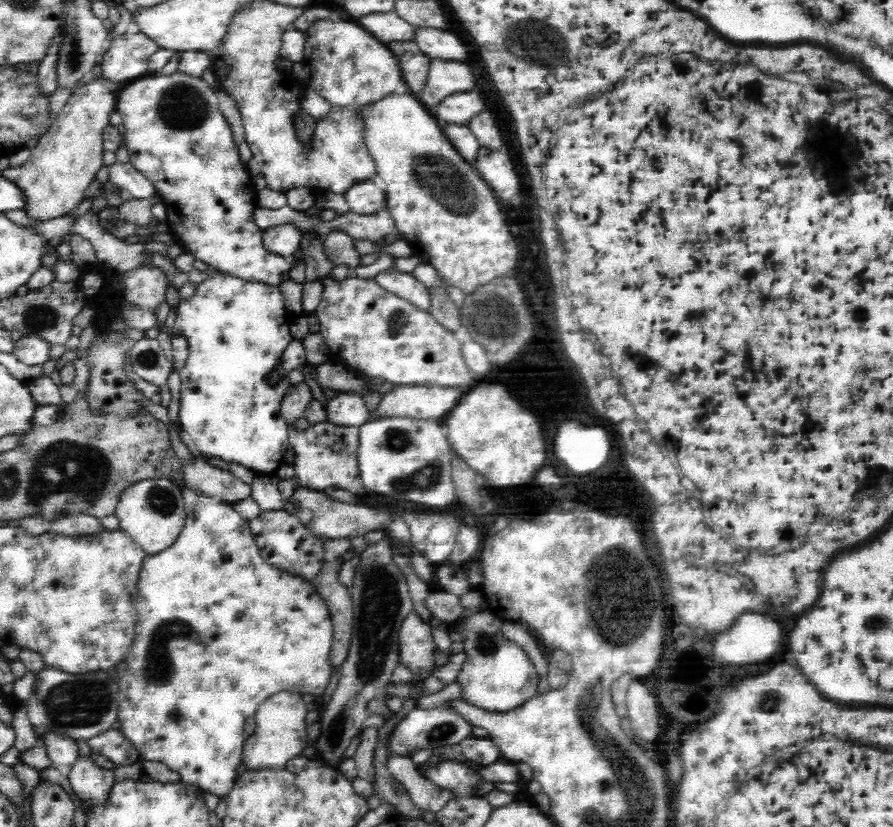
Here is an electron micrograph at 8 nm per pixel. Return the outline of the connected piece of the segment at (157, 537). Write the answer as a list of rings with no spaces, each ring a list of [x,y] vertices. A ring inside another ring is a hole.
[[[166,478],[142,480],[124,490],[116,503],[115,516],[120,528],[139,544],[147,555],[155,555],[174,544],[186,522],[185,502],[182,492]]]

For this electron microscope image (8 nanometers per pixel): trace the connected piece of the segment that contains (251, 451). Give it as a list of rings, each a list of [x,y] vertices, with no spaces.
[[[220,271],[196,285],[196,292],[188,300],[180,300],[172,336],[182,335],[188,339],[188,360],[179,370],[178,427],[186,430],[203,458],[222,466],[236,463],[260,475],[276,474],[284,464],[289,426],[280,408],[291,384],[288,376],[282,376],[276,384],[269,384],[267,378],[280,364],[284,349],[293,340],[290,328],[297,317],[286,309],[278,286],[247,281]]]

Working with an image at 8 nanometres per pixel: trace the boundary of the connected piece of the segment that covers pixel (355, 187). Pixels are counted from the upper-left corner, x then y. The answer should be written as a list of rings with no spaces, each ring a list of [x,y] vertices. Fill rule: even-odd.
[[[370,180],[353,184],[343,195],[352,213],[374,214],[386,206],[384,192]]]

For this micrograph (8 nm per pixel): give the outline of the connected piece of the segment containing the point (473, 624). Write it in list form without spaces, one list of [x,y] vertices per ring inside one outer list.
[[[489,609],[472,613],[462,620],[457,621],[457,629],[464,636],[464,656],[462,667],[457,675],[457,682],[462,688],[462,700],[468,704],[481,708],[486,712],[508,712],[524,702],[535,697],[537,692],[539,674],[535,666],[523,651],[523,648],[515,642],[509,641],[502,632],[504,620],[500,619]]]

